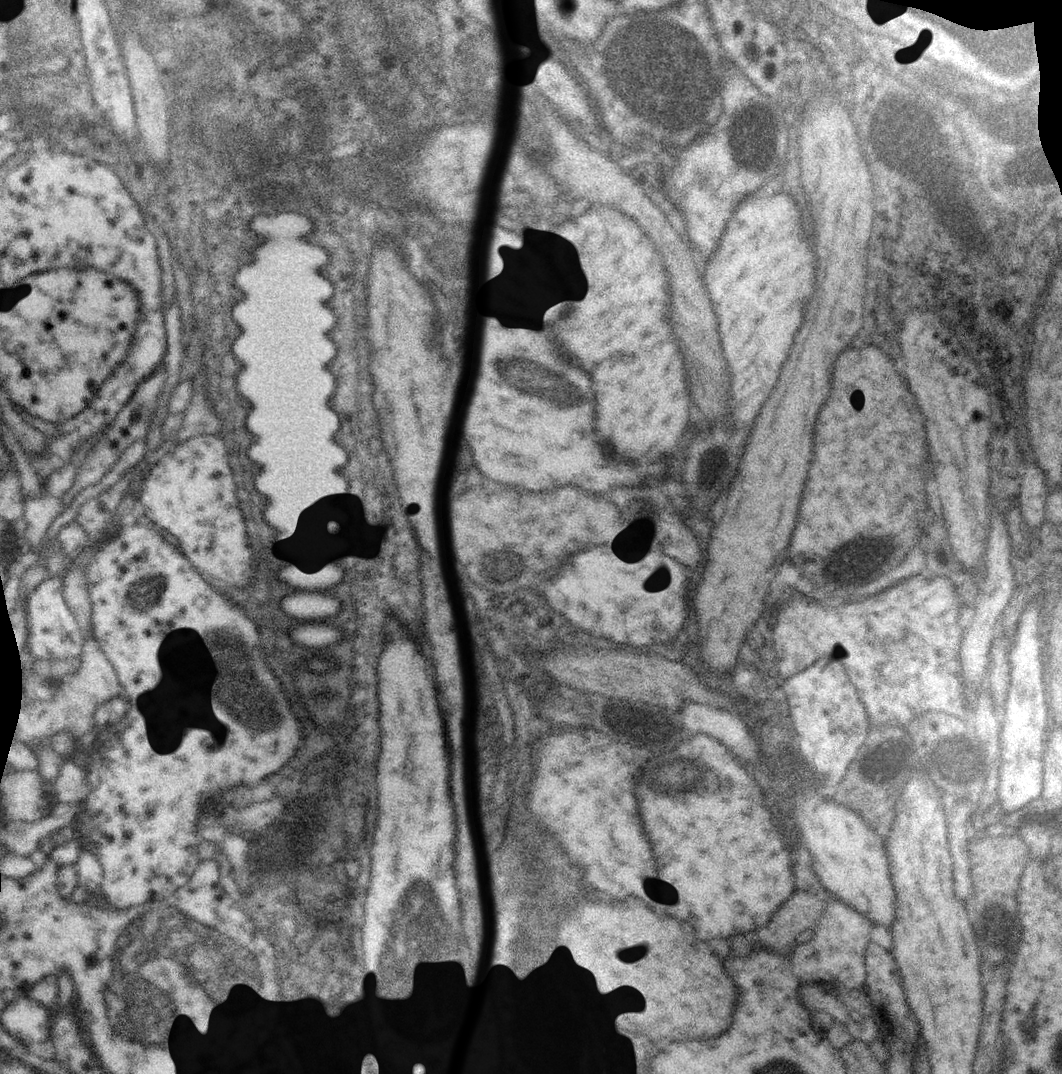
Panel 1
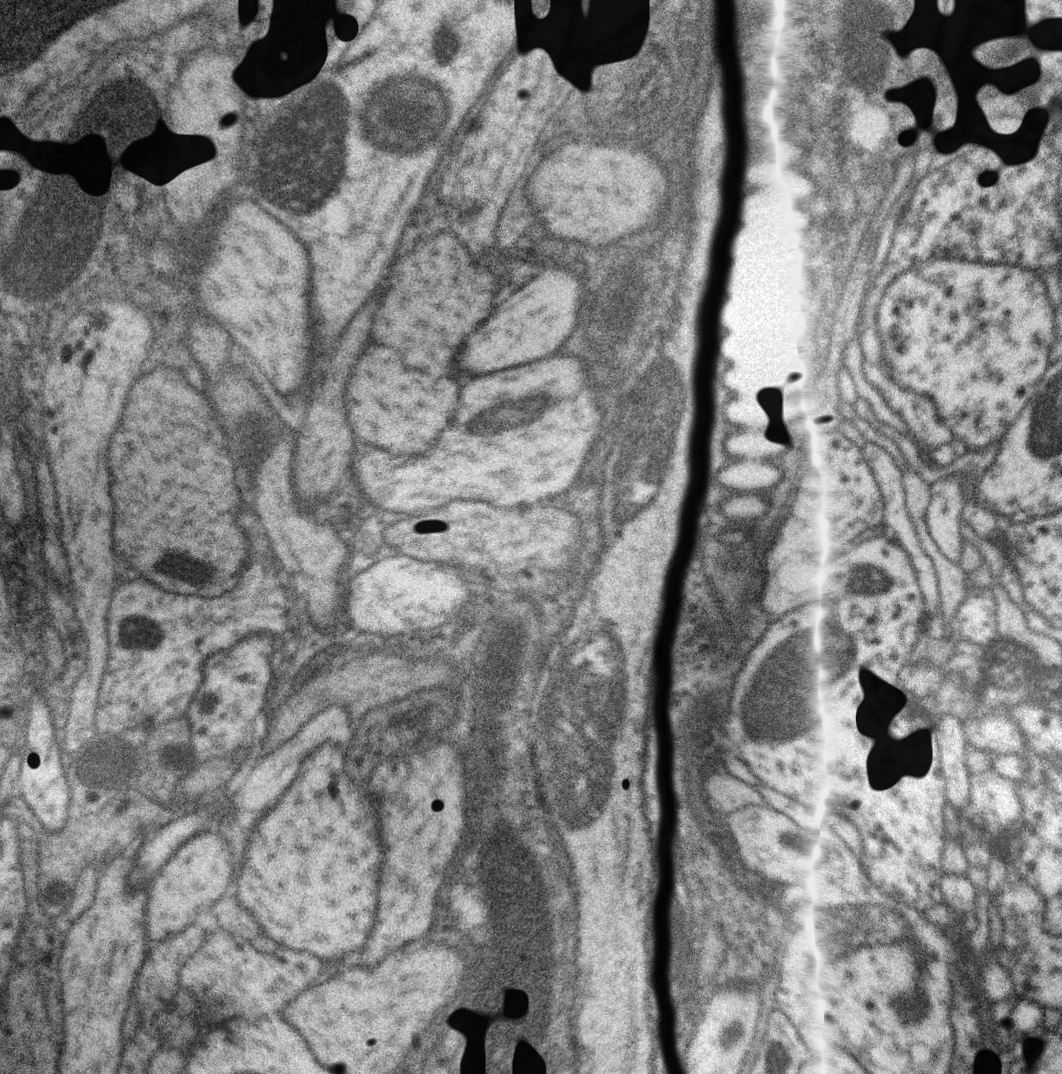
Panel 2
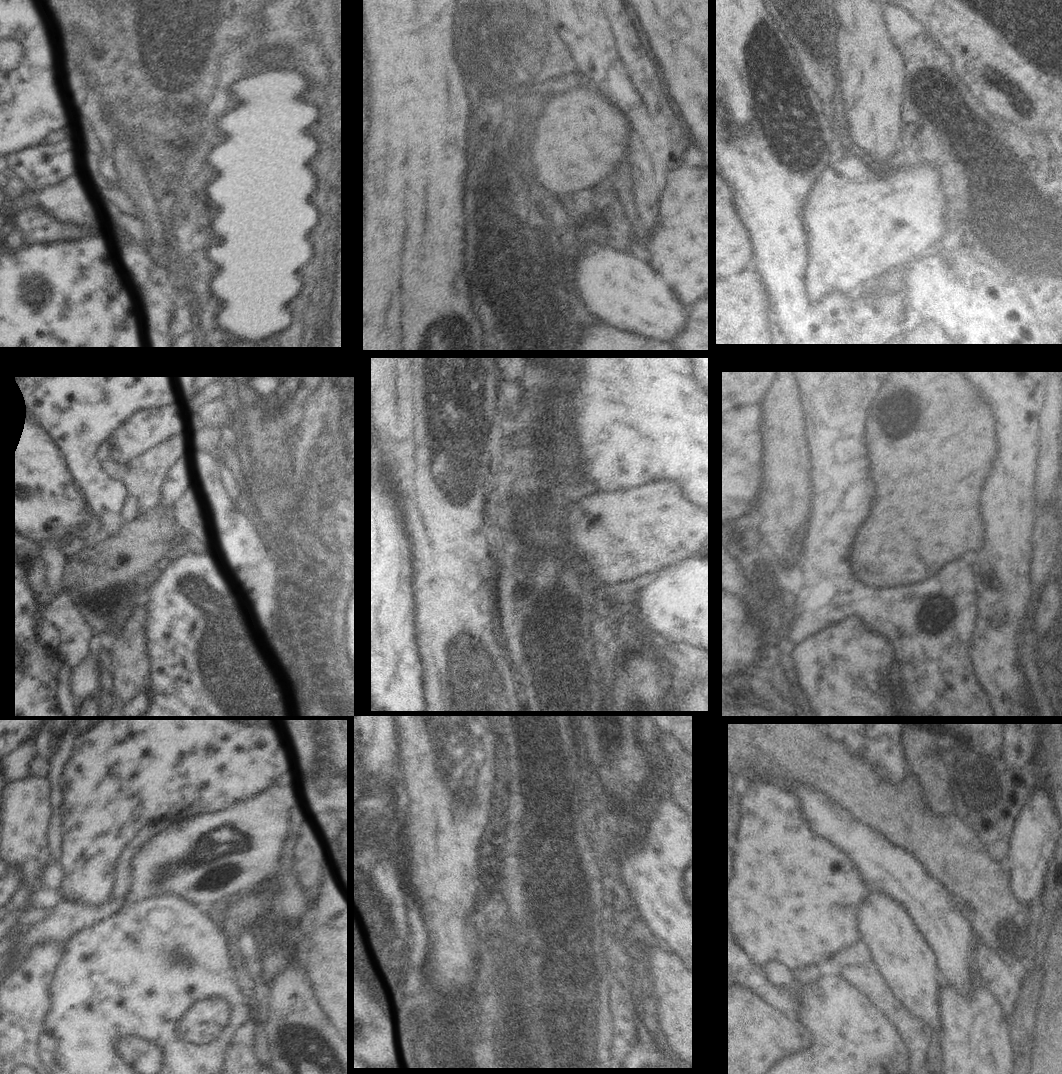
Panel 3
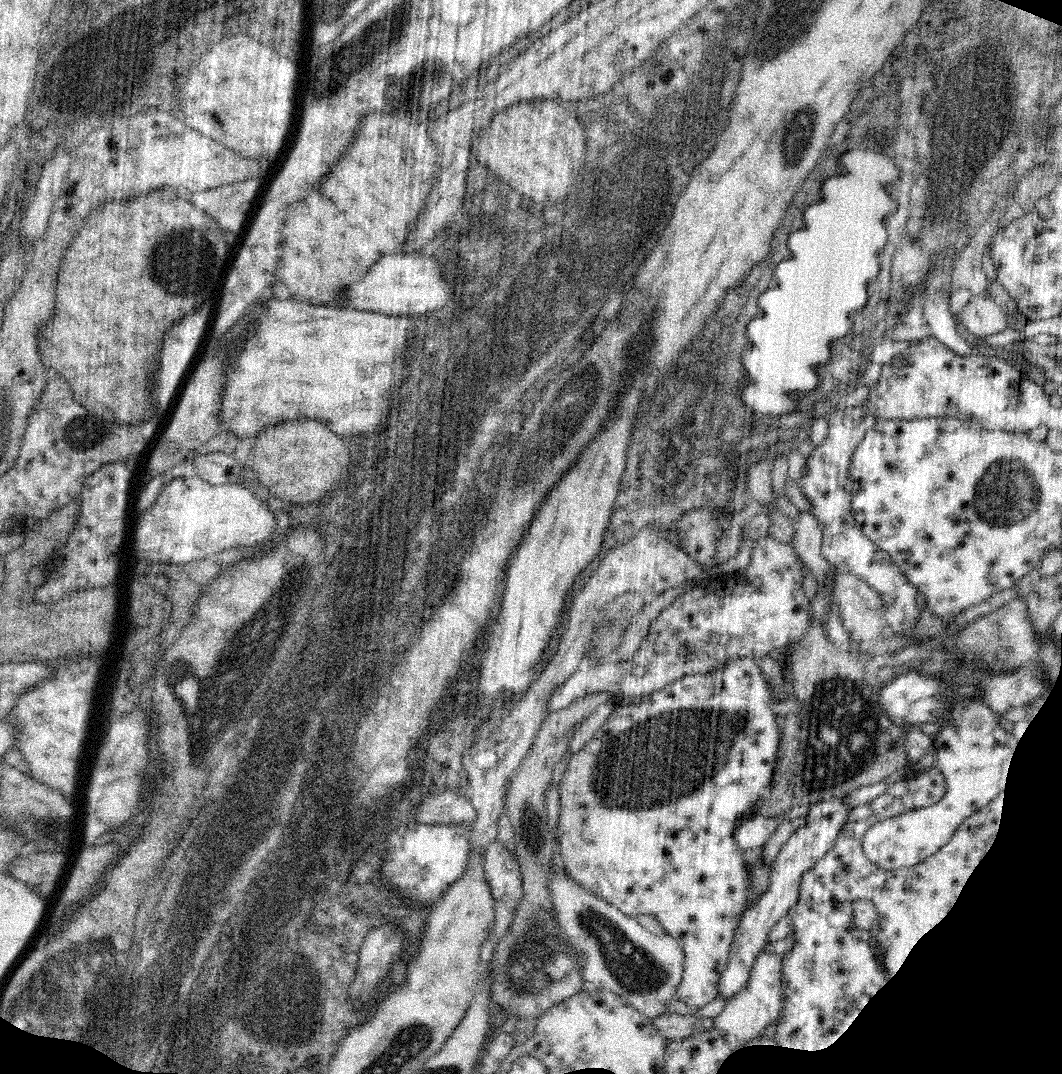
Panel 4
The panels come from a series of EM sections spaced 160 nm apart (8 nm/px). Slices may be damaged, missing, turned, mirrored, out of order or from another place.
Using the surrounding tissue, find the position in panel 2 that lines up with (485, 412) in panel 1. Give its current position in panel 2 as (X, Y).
(586, 436)

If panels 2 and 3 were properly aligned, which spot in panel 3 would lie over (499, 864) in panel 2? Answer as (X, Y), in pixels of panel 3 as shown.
(548, 857)

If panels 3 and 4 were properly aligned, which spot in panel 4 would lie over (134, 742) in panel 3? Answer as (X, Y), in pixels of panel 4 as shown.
(716, 871)

